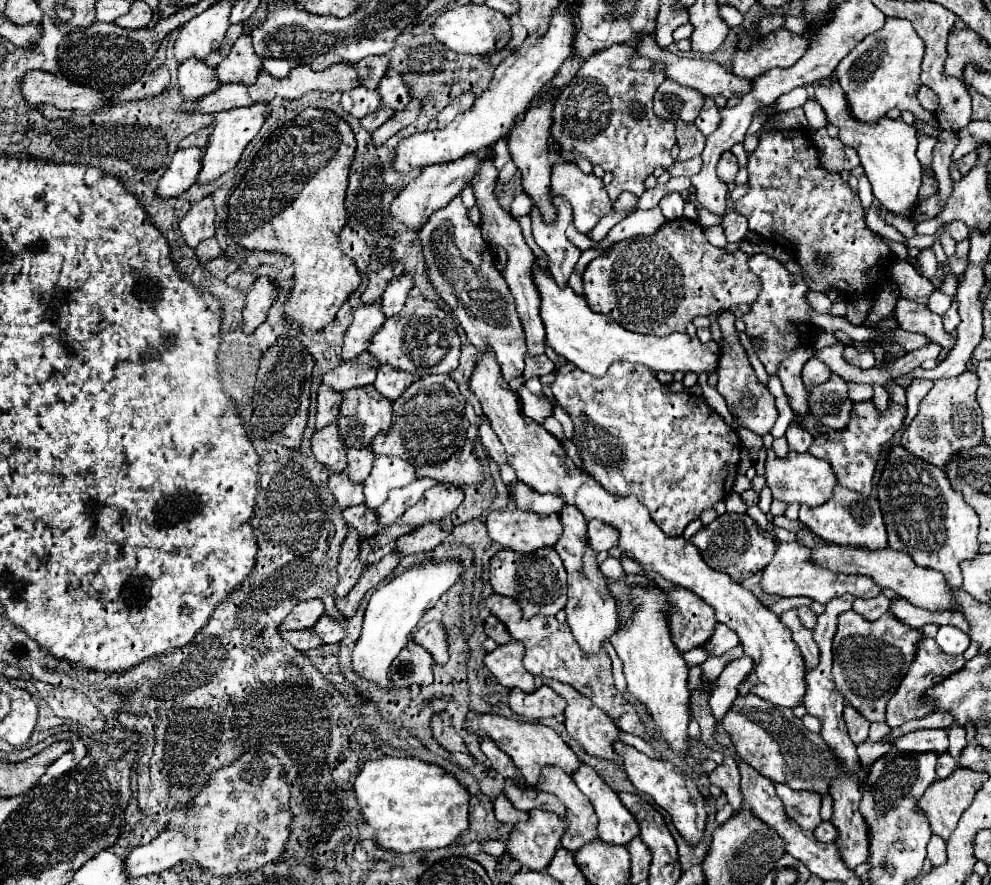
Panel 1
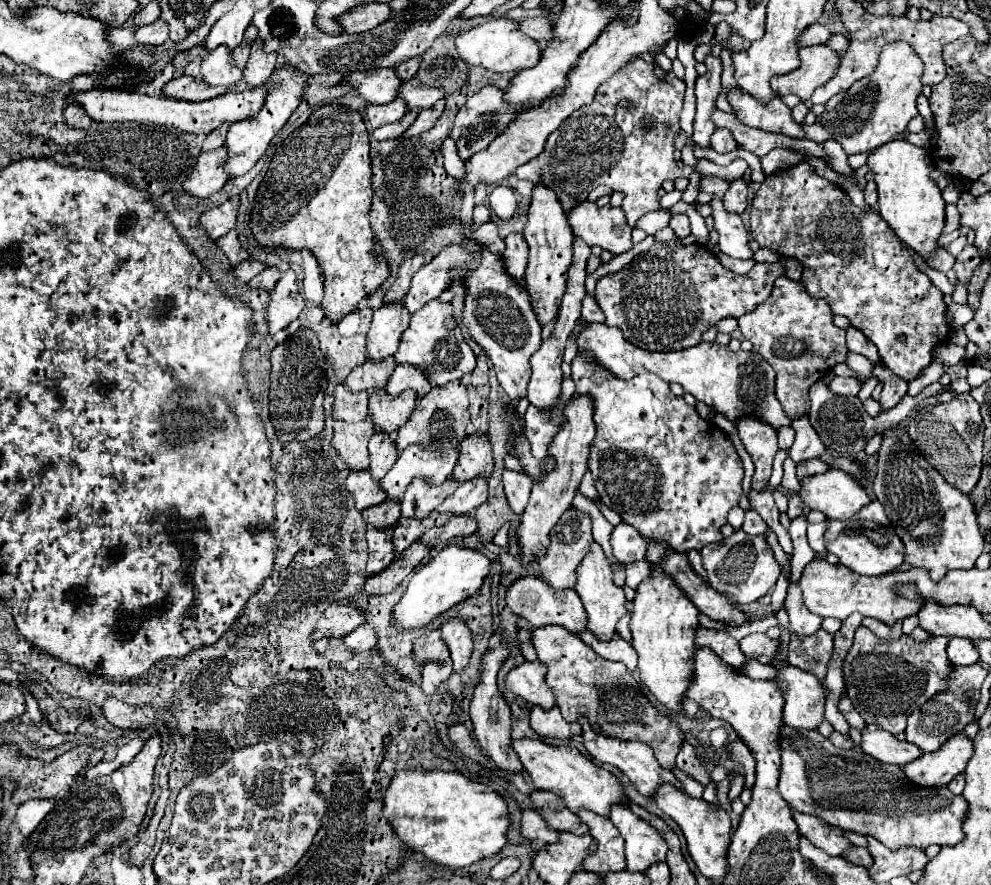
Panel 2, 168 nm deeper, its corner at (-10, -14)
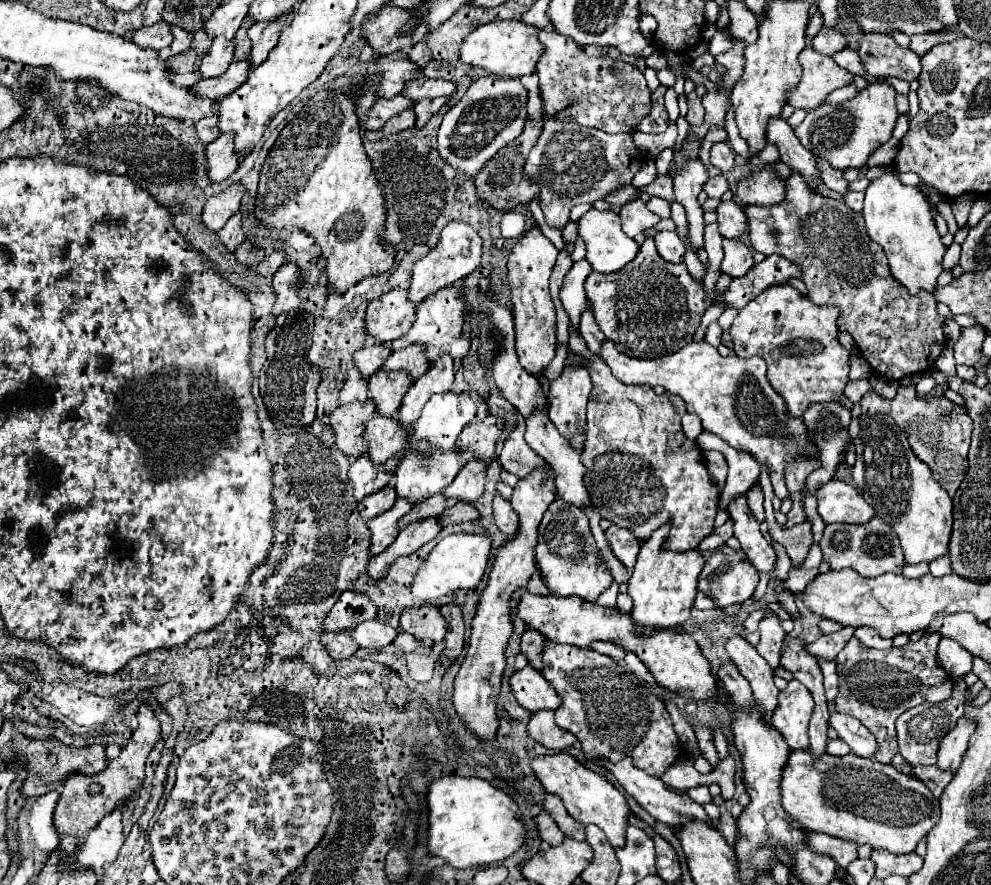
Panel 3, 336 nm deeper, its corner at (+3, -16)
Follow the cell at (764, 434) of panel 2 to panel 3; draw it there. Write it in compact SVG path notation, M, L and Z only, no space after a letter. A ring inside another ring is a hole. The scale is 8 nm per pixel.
M754 484L744 496L746 496L746 500L748 500L748 506L750 506L754 518L756 518L758 522L762 522L762 520L764 520L764 508L762 508L764 496L762 496L762 488L760 488L758 484Z

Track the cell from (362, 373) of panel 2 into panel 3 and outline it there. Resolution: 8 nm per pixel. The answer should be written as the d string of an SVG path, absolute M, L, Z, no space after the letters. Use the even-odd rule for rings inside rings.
M372 344L368 348L360 348L354 354L354 366L362 374L362 378L370 378L374 372L382 368L386 358L390 356L390 346L388 344Z

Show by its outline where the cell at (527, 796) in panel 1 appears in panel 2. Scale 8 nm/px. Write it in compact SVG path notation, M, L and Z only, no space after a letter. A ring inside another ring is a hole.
M533 792L531 800L535 810L545 818L545 822L557 832L571 832L571 834L587 834L587 824L577 818L571 810L567 810L561 796L553 792Z

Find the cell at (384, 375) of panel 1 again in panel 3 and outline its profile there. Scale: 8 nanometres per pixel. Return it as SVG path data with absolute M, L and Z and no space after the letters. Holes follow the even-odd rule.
M412 344L410 348L392 352L392 354L388 356L388 360L384 362L382 368L388 370L388 372L404 370L404 372L412 378L412 382L414 382L414 380L418 380L418 378L426 372L428 360L426 360L424 350L422 350L420 346L416 346L416 344Z

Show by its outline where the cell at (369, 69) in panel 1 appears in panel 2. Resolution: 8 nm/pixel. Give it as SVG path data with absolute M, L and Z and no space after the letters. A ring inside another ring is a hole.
M411 58L407 62L403 62L401 66L397 66L397 74L401 76L401 80L411 80L415 76L415 72L419 70L419 64L421 64L421 58Z

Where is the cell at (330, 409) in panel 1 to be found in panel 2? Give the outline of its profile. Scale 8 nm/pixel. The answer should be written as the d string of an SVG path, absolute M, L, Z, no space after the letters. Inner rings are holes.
M339 384L335 388L335 406L333 406L333 416L337 420L345 422L359 422L367 418L367 400L369 392L351 392L345 384Z

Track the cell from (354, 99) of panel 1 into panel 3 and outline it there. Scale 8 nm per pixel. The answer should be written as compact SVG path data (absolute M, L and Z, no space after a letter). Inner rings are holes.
M398 94L396 98L392 98L392 100L378 100L372 108L370 108L370 112L368 112L368 118L366 118L366 122L364 122L364 128L366 130L382 130L382 126L390 120L390 118L394 118L394 116L398 116L400 112L404 112L404 110L408 110L408 108L412 108L414 106L414 102L412 100L406 100L402 94Z

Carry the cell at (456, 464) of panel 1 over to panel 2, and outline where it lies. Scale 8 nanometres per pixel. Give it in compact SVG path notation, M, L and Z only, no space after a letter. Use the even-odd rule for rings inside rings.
M485 432L469 434L467 440L461 442L461 456L453 470L453 476L457 482L467 482L479 474L483 478L489 478L493 470L493 450L491 442Z

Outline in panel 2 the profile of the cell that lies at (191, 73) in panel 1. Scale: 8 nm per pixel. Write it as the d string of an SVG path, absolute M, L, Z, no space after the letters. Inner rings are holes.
M219 46L207 54L201 64L203 82L209 86L237 86L243 78L243 72L233 64L231 50L227 46Z

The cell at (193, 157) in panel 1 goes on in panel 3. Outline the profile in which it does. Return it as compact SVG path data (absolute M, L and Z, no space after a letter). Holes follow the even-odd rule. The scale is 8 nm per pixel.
M220 134L206 146L206 168L210 182L222 182L238 168L232 134Z

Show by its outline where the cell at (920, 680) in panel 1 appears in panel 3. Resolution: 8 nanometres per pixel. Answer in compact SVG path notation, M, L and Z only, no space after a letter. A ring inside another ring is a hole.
M964 678L954 680L954 690L952 696L944 702L932 704L930 708L910 708L906 710L898 720L896 720L896 732L898 732L898 746L900 754L904 756L906 762L912 766L918 764L936 764L936 752L940 740L954 728L956 720L964 716L964 700L966 700L966 682Z

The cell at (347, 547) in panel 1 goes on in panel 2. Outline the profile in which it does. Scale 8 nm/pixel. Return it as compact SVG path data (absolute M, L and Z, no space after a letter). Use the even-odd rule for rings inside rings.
M369 528L367 530L367 542L369 542L369 562L367 562L367 576L373 576L377 572L381 572L383 568L387 568L393 558L393 530L391 528Z

